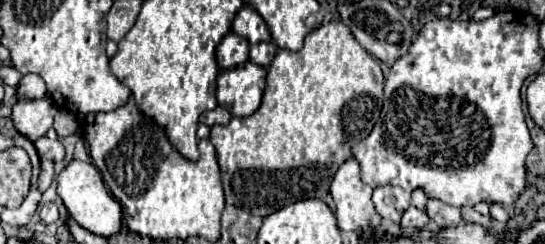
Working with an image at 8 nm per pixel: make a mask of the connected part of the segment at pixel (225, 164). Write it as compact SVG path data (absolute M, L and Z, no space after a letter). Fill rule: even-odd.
M330 20L328 24L322 24L320 28L312 30L306 40L304 40L304 48L298 50L298 52L290 52L290 50L280 50L270 68L268 68L268 84L266 84L266 90L264 90L264 98L262 98L262 104L260 108L252 114L252 116L246 116L246 118L232 118L228 126L220 126L216 124L210 132L210 142L214 144L216 148L216 156L218 156L218 164L220 164L220 172L222 172L222 184L224 184L224 194L226 194L226 204L230 206L238 206L238 208L244 208L252 214L258 214L258 216L268 216L276 210L280 210L282 206L288 206L292 202L298 202L298 200L306 200L306 198L322 198L328 194L328 186L332 182L332 176L336 174L340 162L346 162L352 154L350 154L350 148L364 140L376 120L380 118L380 110L382 110L382 102L384 102L384 94L382 94L382 88L384 88L384 76L382 76L382 68L380 64L376 62L376 58L372 54L368 54L354 38L354 34L348 30L348 26L342 22L342 20Z

